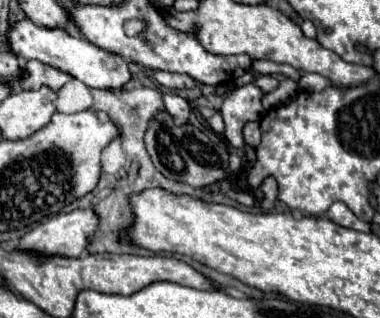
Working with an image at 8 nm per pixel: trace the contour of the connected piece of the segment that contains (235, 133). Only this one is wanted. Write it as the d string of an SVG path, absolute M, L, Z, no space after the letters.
M254 83L244 85L244 89L234 89L226 99L224 105L220 109L224 123L226 123L226 131L224 137L228 139L228 143L236 149L244 147L244 139L242 139L242 127L248 121L260 121L262 117L262 89L258 89Z

